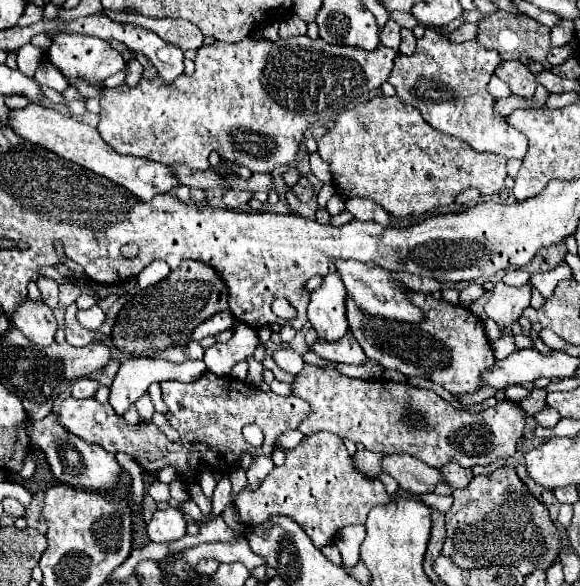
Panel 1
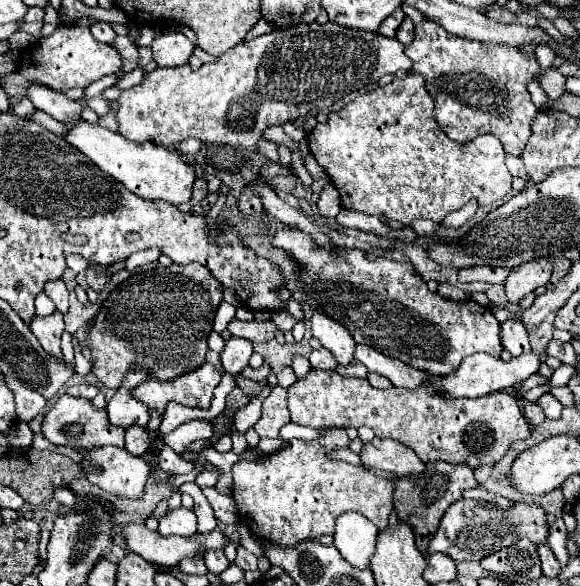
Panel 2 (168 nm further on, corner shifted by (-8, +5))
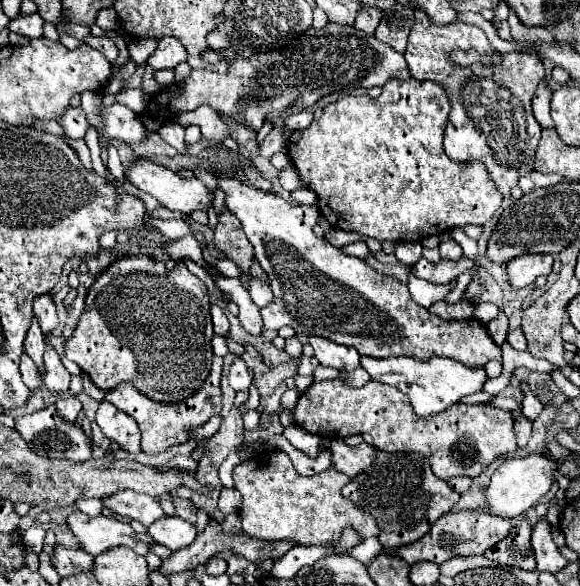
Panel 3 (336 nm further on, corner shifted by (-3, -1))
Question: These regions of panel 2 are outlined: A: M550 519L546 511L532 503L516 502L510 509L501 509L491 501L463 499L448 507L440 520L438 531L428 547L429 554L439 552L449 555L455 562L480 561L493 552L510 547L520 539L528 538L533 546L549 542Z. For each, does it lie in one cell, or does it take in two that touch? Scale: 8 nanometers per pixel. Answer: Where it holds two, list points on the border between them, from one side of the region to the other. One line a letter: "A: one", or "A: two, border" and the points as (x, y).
A: one

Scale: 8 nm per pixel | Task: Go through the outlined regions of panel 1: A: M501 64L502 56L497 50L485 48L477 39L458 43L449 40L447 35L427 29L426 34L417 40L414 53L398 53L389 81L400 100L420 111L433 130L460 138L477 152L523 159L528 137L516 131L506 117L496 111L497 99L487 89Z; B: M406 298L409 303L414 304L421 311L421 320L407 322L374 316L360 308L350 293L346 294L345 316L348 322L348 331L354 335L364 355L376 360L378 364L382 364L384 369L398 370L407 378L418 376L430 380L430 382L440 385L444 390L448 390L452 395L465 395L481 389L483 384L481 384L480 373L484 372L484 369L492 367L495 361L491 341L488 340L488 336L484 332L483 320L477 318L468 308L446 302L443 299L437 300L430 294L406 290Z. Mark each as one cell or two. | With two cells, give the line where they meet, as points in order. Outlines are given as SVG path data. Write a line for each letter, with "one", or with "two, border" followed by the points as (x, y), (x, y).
A: one
B: one

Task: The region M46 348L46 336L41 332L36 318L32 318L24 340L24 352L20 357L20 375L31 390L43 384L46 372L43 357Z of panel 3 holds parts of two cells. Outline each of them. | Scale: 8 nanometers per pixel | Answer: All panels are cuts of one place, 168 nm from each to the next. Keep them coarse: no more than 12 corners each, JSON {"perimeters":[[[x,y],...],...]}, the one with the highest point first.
{"perimeters":[[[32,318],[24,340],[24,352],[34,361],[41,376],[46,336]],[[20,357],[20,375],[30,389],[43,384],[31,357]]]}

